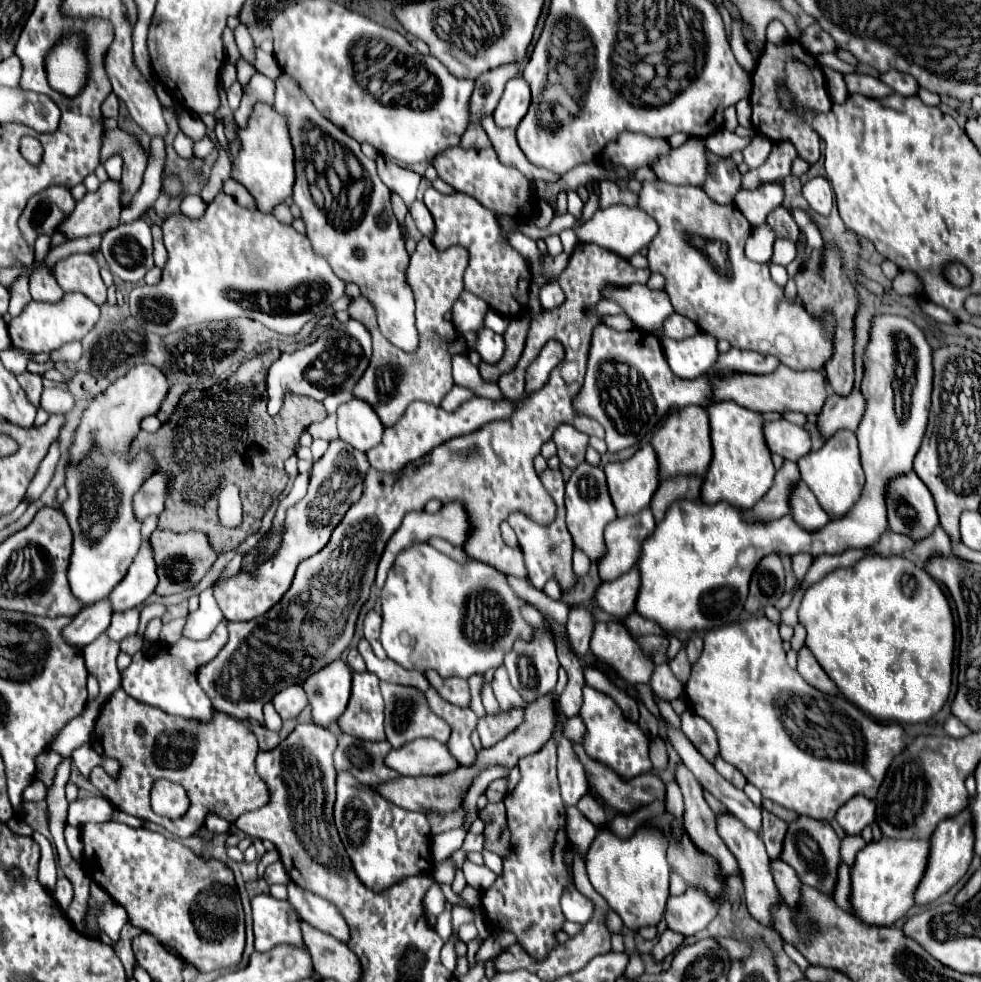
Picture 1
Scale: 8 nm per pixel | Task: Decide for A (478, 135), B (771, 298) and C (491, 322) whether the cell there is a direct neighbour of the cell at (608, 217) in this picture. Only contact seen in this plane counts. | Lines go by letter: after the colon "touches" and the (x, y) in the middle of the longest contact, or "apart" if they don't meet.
A: apart
B: touches (654, 220)
C: apart

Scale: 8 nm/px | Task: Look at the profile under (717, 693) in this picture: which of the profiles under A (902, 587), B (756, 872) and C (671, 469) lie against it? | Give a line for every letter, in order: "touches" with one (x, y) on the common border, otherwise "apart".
A: touches (869, 714)
B: apart
C: apart

